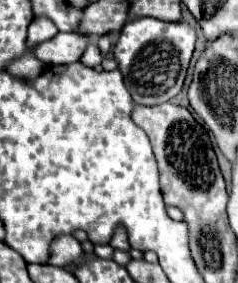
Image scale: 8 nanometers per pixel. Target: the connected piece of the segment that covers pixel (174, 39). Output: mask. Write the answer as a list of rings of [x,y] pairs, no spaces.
[[[151,17],[127,21],[119,31],[113,55],[119,63],[125,87],[137,105],[161,105],[171,101],[185,83],[189,61],[193,55],[195,31],[185,21],[165,23]]]

